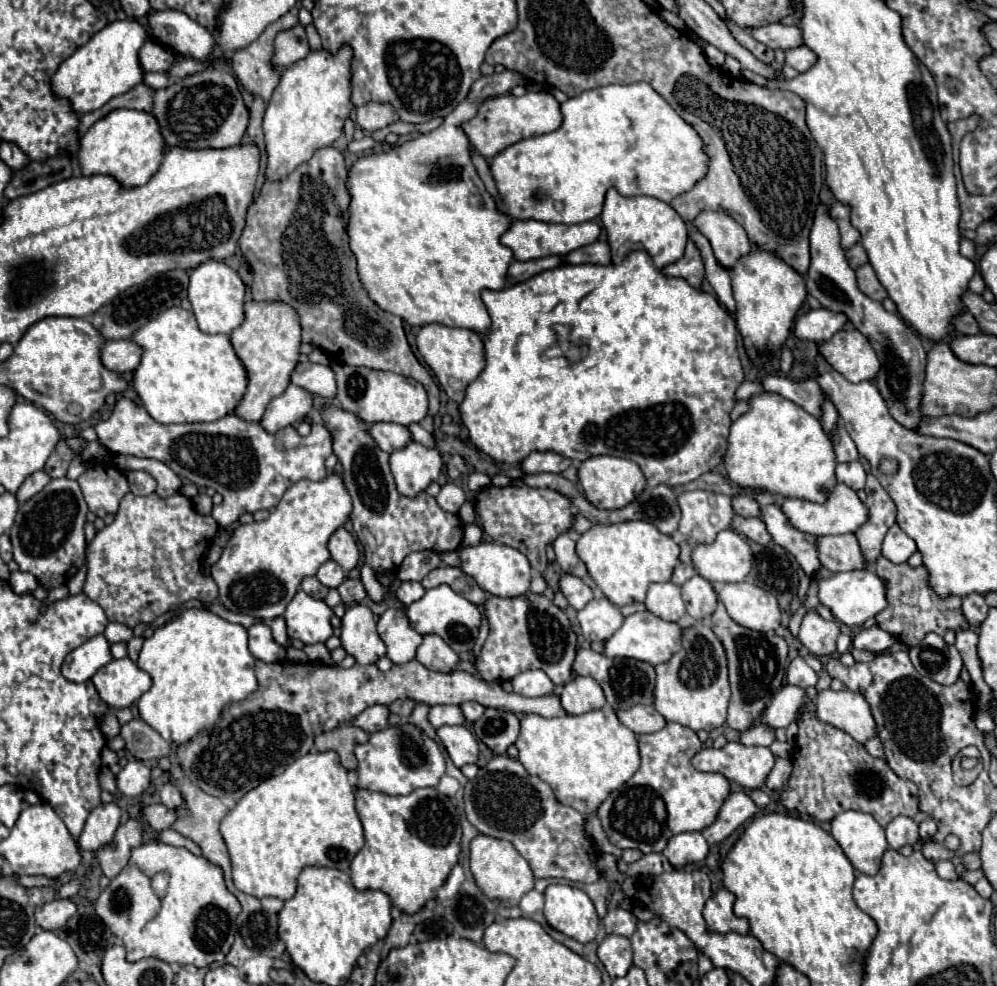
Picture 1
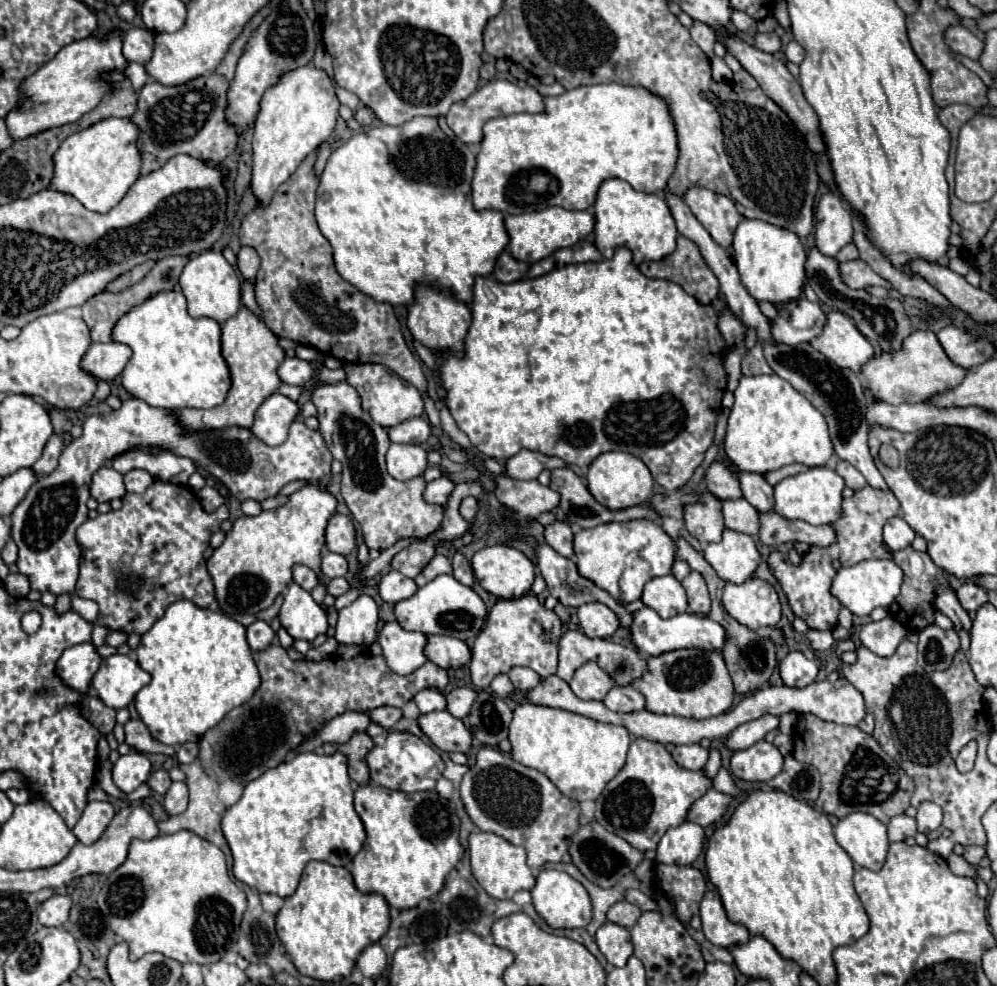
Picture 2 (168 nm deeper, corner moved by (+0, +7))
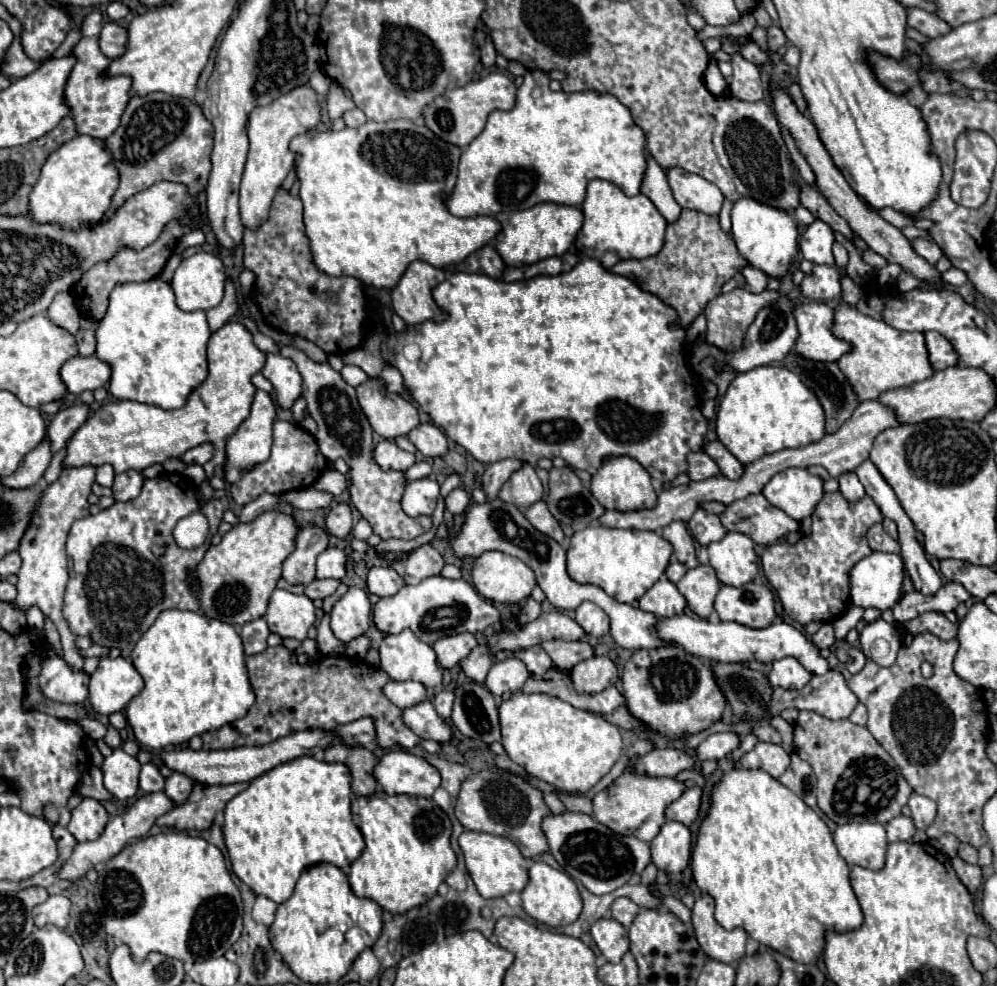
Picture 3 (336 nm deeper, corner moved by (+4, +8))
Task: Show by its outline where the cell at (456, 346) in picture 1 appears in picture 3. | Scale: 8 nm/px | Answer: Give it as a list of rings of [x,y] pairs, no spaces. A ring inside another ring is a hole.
[[[425,261],[409,263],[401,281],[391,289],[395,313],[407,325],[417,325],[429,317],[441,317],[441,313],[437,313],[437,305],[433,305],[431,289],[443,279],[443,271]]]

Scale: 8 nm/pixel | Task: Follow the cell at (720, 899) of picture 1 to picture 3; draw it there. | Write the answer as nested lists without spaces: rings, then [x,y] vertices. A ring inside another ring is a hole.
[[[711,895],[697,897],[695,907],[691,909],[695,937],[707,957],[721,961],[721,963],[735,965],[745,955],[747,933],[743,929],[733,929],[733,931],[723,929],[715,921],[713,909],[715,909],[715,903]]]

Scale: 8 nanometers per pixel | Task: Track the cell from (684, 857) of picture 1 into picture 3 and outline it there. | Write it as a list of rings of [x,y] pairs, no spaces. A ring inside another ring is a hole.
[[[665,821],[659,835],[651,841],[651,855],[657,869],[665,873],[681,873],[691,857],[691,833],[677,821]]]

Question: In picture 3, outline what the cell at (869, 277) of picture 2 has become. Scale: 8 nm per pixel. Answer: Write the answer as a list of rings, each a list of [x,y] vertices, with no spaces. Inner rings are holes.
[[[813,265],[811,273],[803,277],[799,291],[811,301],[831,301],[841,297],[841,269],[827,265]]]

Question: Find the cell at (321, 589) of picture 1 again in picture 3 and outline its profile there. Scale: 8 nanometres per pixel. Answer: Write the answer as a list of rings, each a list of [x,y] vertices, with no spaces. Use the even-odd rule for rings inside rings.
[[[313,523],[299,525],[295,551],[283,561],[283,579],[291,585],[307,585],[315,579],[315,559],[329,545],[329,533]]]

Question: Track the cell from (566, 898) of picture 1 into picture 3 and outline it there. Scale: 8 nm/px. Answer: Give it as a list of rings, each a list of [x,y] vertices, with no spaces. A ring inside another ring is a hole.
[[[535,861],[529,867],[529,883],[521,891],[521,901],[523,901],[525,913],[529,917],[533,917],[535,921],[547,925],[547,927],[569,925],[569,923],[573,923],[579,917],[579,913],[583,909],[581,895],[579,895],[577,885],[573,883],[573,879],[567,873],[563,873],[559,869],[553,869],[547,863],[543,863],[543,861]]]

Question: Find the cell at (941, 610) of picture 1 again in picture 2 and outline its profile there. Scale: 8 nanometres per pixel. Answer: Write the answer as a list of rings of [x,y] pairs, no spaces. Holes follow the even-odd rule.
[[[911,546],[905,550],[897,550],[893,552],[893,560],[895,564],[903,570],[903,584],[901,584],[901,592],[899,596],[889,604],[889,614],[901,622],[907,630],[923,630],[931,624],[935,624],[935,596],[937,596],[937,588],[949,588],[949,580],[945,578],[943,570],[937,568],[933,564],[933,560],[929,558],[927,552],[917,552]]]

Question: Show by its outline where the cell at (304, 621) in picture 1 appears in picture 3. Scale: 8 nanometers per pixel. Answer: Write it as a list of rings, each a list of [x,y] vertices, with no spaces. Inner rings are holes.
[[[275,589],[269,597],[265,613],[271,633],[293,639],[307,639],[309,627],[315,623],[315,607],[305,595],[295,595],[283,589]]]

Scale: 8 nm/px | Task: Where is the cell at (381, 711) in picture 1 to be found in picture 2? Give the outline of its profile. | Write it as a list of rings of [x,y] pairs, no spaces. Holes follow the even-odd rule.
[[[345,712],[341,714],[341,718],[333,718],[333,722],[327,722],[317,732],[317,738],[309,738],[309,742],[301,746],[301,752],[311,752],[325,742],[347,742],[355,732],[365,732],[369,724],[371,718],[367,712]]]

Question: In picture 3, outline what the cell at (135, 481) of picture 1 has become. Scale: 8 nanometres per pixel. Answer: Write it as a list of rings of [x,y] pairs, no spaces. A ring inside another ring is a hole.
[[[125,471],[115,475],[115,483],[113,483],[113,497],[115,501],[131,501],[141,493],[141,485],[143,485],[143,475],[139,471]]]

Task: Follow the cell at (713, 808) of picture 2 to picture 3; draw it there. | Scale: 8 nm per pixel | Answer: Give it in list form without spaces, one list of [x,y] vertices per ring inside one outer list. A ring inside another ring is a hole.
[[[699,787],[687,789],[679,799],[675,799],[665,809],[665,819],[667,821],[679,821],[683,825],[691,825],[697,819],[697,813],[699,813],[699,799],[701,799]]]

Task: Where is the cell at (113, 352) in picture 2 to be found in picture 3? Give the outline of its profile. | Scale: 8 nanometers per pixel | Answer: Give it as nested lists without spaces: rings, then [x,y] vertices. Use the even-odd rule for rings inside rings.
[[[95,355],[93,357],[73,357],[63,363],[59,375],[69,393],[81,395],[83,391],[95,391],[103,387],[111,377],[111,369],[109,365],[99,361]]]

